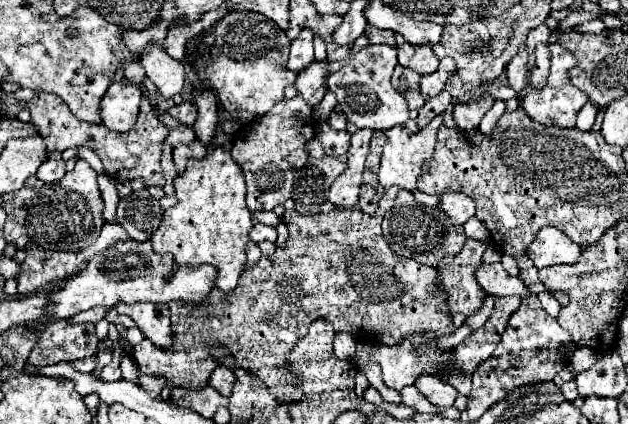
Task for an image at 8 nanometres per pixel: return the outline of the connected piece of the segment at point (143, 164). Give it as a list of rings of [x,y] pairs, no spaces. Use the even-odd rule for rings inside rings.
[[[37,92],[33,100],[27,104],[31,112],[31,124],[37,128],[37,132],[45,138],[47,152],[63,152],[65,148],[75,146],[87,146],[91,148],[103,162],[109,176],[117,178],[143,178],[145,186],[163,186],[165,178],[159,166],[159,154],[163,148],[163,142],[169,134],[169,130],[153,116],[151,104],[143,98],[141,100],[141,112],[135,122],[135,128],[131,132],[113,132],[103,124],[89,124],[83,120],[77,120],[67,104],[63,104],[59,98],[51,96],[49,92]]]

